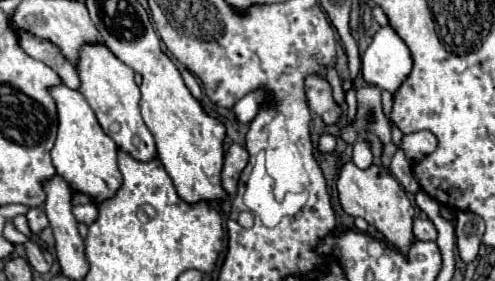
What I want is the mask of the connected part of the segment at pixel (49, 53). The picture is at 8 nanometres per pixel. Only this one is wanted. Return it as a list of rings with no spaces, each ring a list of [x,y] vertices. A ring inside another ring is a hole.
[[[26,32],[20,34],[20,40],[22,40],[22,48],[24,48],[26,54],[30,54],[32,58],[48,64],[62,78],[62,82],[68,84],[68,88],[76,88],[78,90],[80,80],[76,76],[74,66],[62,56],[62,52],[52,42],[40,40],[40,38],[36,38],[32,34],[26,34]]]

